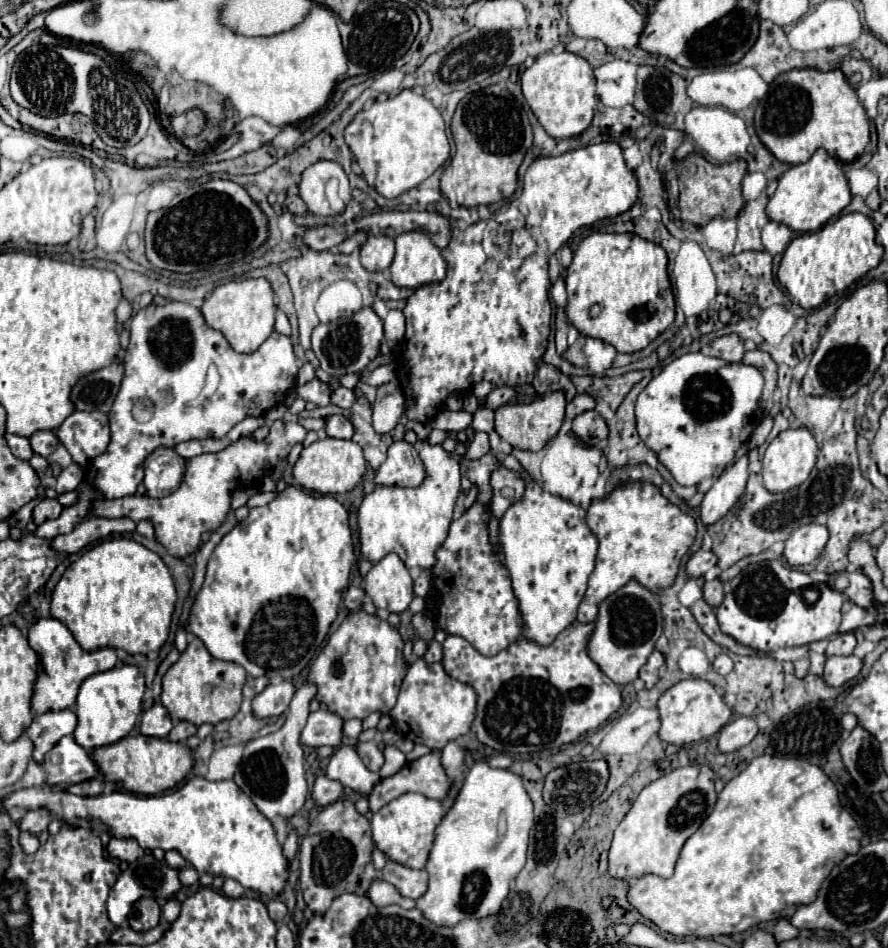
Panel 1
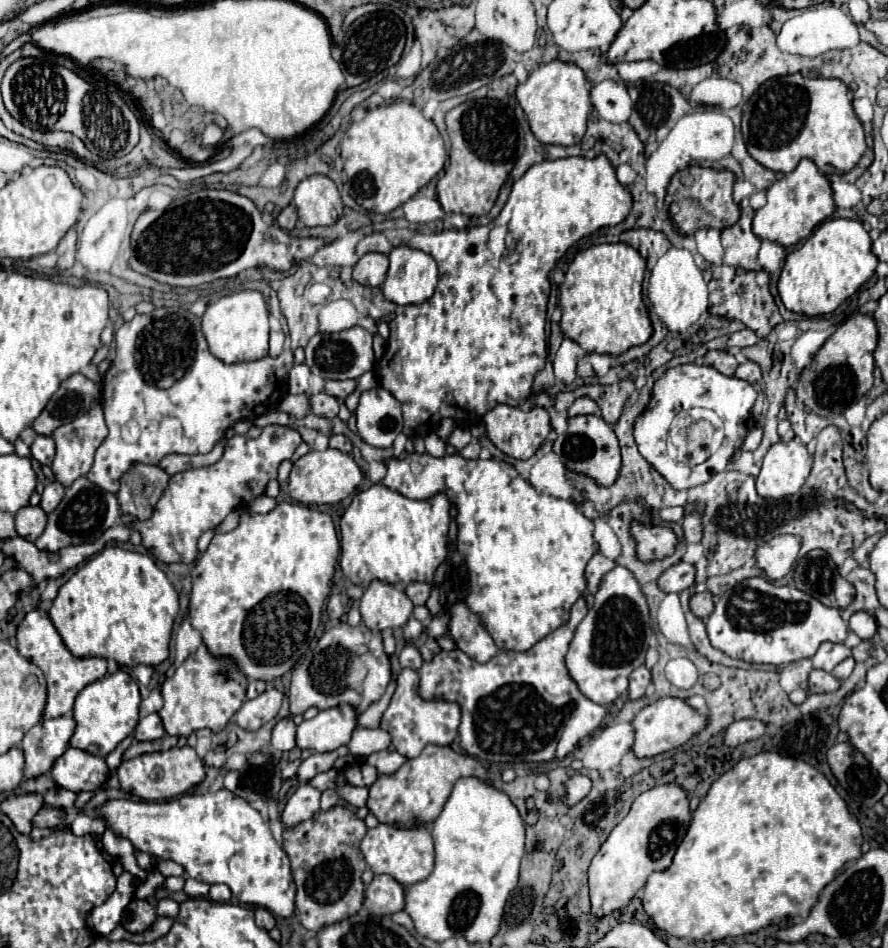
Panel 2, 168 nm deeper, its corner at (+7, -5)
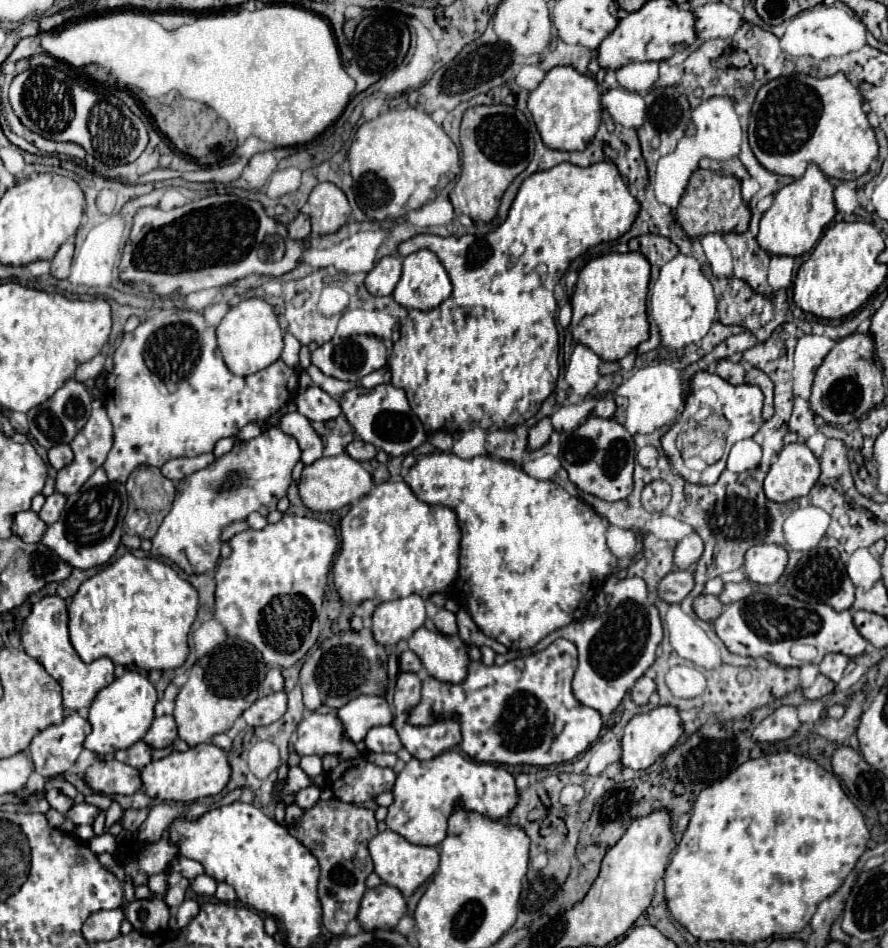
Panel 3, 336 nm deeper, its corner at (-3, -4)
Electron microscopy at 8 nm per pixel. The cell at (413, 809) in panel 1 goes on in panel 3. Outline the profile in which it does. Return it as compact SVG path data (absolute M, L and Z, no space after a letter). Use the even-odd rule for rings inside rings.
M385 829L377 833L369 841L369 853L375 865L375 873L381 877L381 881L397 887L405 897L409 897L419 885L423 885L439 865L439 849L437 847L425 847L425 845L413 845L399 833Z

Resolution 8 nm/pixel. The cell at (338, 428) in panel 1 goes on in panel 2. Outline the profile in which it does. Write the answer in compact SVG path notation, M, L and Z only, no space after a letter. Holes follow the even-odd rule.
M331 436L331 440L329 440L329 446L331 448L337 448L337 450L341 450L341 452L345 452L345 454L353 454L353 444L351 444L351 440L349 438L345 438L345 436Z

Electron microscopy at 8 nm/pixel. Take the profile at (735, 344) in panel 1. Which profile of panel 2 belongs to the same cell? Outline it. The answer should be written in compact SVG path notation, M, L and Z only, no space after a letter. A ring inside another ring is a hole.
M717 350L707 352L703 362L705 362L705 366L713 366L717 372L721 372L725 376L733 376L737 366L739 366L737 360L729 352L717 352Z

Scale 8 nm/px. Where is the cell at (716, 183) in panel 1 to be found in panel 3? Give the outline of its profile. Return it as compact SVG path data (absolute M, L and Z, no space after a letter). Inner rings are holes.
M697 169L691 179L689 179L689 187L685 189L677 213L675 213L679 225L683 227L683 231L697 239L703 237L707 233L743 233L749 227L749 219L751 219L751 211L748 204L741 199L741 183L737 177L733 175L721 175L715 173L711 169Z

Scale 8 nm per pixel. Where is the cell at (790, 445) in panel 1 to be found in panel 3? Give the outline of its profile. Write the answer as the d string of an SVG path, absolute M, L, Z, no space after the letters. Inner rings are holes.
M805 443L785 445L765 477L765 495L777 503L805 497L819 473L819 459Z

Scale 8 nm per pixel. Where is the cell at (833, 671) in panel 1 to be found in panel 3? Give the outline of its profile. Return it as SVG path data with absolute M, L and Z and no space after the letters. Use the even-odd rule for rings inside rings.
M819 675L815 679L815 683L811 687L807 687L803 693L807 699L821 699L821 697L829 695L833 689L835 689L835 683L831 679L827 679L825 675Z

